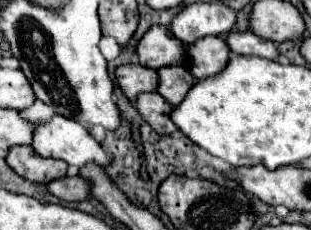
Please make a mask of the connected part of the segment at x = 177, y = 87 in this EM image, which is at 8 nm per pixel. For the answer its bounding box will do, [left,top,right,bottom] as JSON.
[156,64,194,106]

